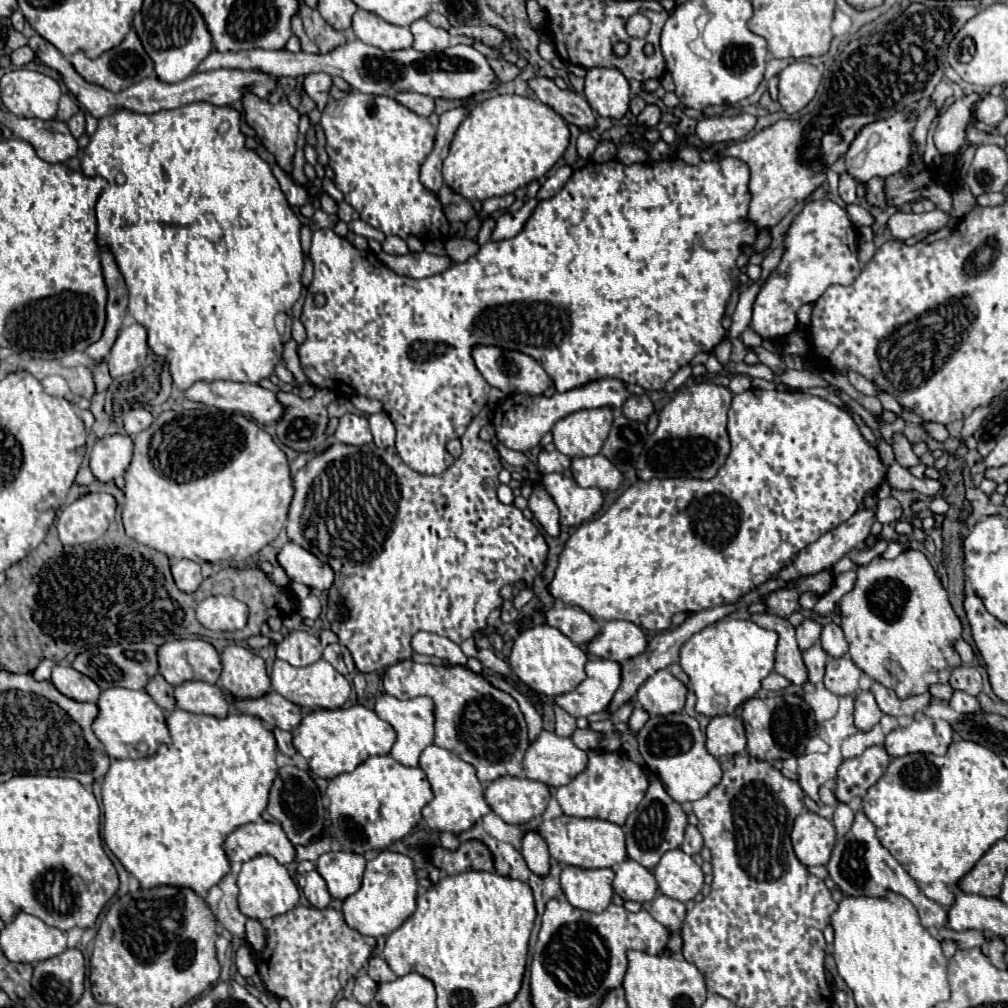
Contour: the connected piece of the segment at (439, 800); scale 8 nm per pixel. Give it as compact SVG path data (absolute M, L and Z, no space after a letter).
M429 745L419 759L419 767L425 771L435 799L423 807L425 823L435 831L449 831L449 833L463 833L469 831L481 817L485 817L491 809L485 801L485 787L477 779L477 771L471 763L465 763L457 755L437 745Z

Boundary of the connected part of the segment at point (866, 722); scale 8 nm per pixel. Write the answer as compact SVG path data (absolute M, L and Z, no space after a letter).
M861 691L855 697L855 725L859 731L869 731L883 717L871 691Z

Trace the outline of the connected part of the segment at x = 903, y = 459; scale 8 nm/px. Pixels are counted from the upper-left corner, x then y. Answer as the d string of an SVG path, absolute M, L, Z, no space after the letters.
M903 431L899 433L893 433L893 443L891 443L893 451L895 451L895 459L901 467L909 469L909 467L915 467L921 463L921 459L913 453L913 445L911 441L907 439L907 435Z

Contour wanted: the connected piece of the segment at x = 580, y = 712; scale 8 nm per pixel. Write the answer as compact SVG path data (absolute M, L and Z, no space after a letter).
M609 659L587 661L587 679L571 693L555 697L555 703L573 717L589 717L609 707L621 685L621 665Z

